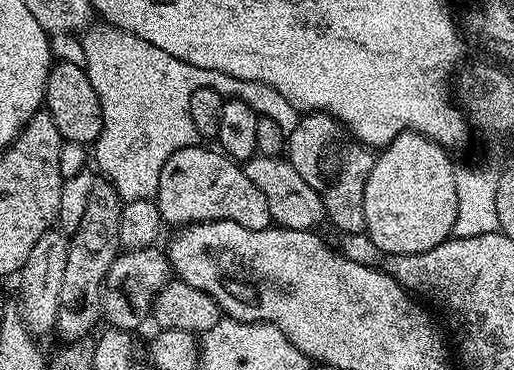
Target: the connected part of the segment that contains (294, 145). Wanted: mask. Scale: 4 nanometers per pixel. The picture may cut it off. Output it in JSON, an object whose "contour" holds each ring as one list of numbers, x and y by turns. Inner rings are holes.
{"contour":[[307,112,300,117,297,128,287,135,285,157,297,172,301,172,301,180,321,196,328,223,332,222,343,234,362,235,366,231,365,180,369,180,369,172,376,160,372,147,356,140,332,114]]}

